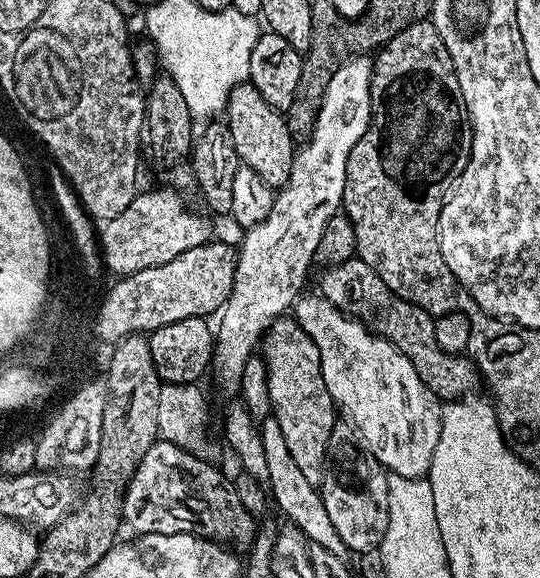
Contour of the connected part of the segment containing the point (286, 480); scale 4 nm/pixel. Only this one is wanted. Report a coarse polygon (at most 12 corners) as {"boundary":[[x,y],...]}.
{"boundary":[[261,419],[268,494],[311,543],[345,559],[321,493],[280,424]]}

